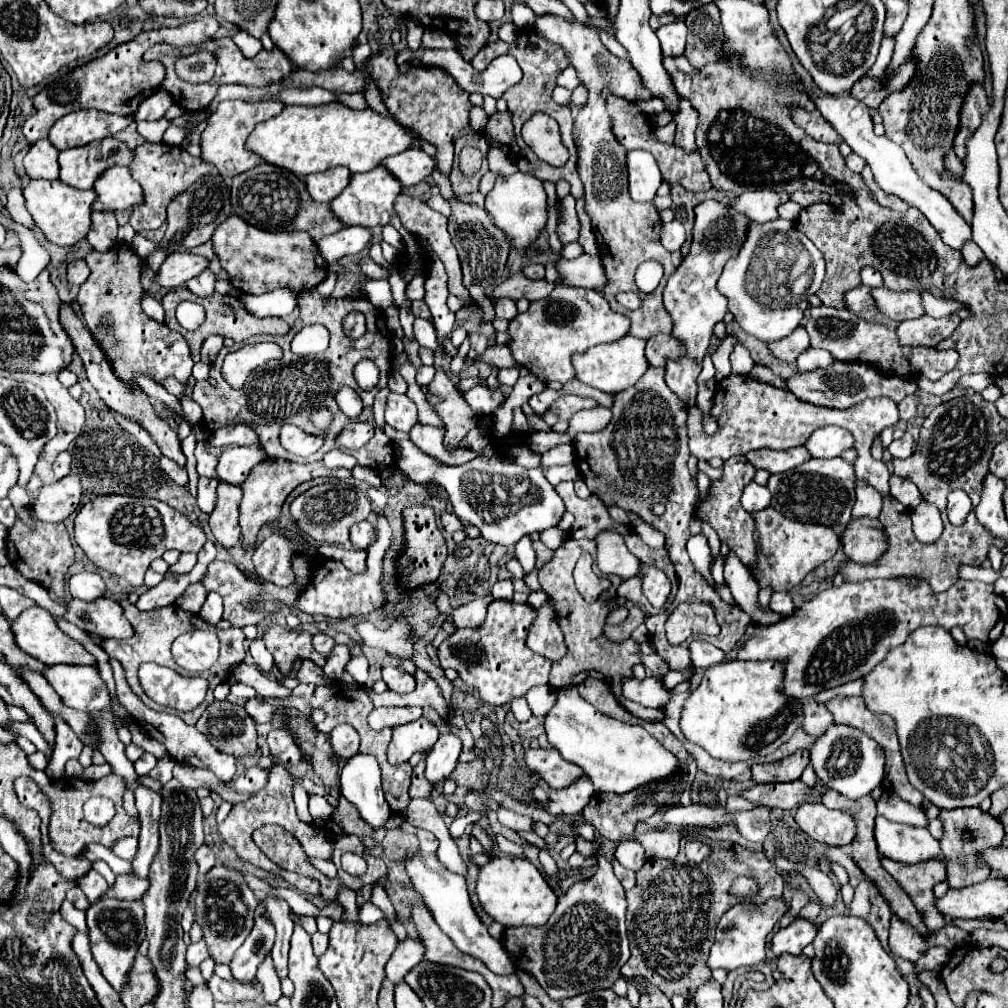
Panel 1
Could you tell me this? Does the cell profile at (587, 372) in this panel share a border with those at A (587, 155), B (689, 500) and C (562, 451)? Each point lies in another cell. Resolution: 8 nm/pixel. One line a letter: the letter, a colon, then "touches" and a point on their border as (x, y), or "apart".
A: touches (637, 336)
B: touches (635, 382)
C: apart

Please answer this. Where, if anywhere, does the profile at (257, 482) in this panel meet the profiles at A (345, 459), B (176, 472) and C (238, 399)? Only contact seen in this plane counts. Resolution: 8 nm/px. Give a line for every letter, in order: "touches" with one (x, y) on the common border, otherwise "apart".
A: touches (331, 467)
B: apart
C: touches (282, 458)

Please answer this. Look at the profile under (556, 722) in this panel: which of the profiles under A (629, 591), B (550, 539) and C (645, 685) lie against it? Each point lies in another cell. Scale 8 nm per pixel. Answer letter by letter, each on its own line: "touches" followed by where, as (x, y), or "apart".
A: apart
B: apart
C: apart

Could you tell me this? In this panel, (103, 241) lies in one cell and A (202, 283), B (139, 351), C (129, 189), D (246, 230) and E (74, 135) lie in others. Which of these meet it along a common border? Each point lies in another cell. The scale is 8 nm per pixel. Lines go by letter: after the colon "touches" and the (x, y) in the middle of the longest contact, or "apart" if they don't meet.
A: apart
B: touches (106, 251)
C: touches (104, 211)
D: apart
E: apart

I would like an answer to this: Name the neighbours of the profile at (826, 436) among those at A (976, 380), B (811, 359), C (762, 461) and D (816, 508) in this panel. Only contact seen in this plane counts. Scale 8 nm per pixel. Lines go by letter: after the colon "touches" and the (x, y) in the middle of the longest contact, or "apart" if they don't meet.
A: apart
B: apart
C: touches (808, 450)
D: touches (826, 458)

